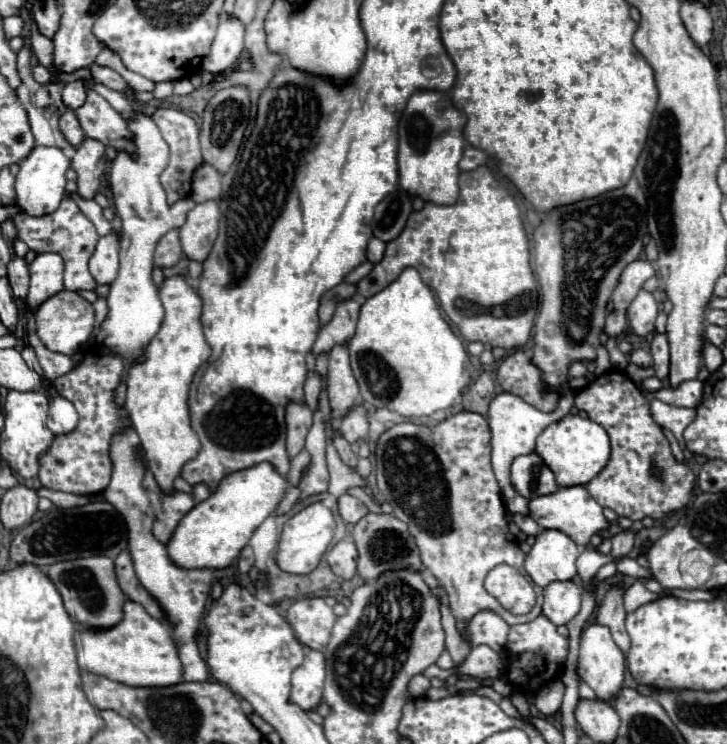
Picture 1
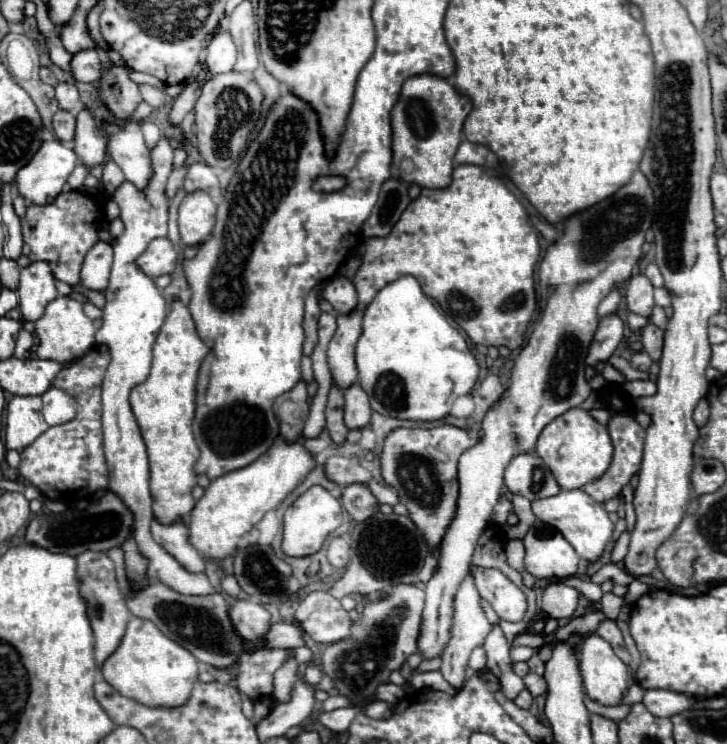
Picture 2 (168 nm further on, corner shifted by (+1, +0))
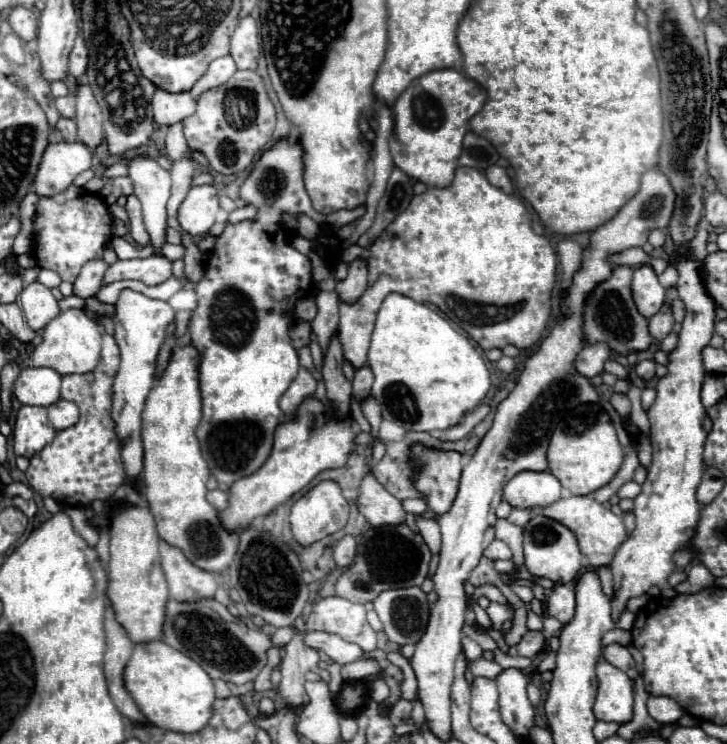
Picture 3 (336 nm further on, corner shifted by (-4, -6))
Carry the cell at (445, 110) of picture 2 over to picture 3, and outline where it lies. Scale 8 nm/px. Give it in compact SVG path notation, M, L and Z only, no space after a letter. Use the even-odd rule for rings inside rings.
M439 69L431 71L417 81L413 81L403 95L393 105L393 133L389 137L389 149L393 155L395 167L399 167L405 175L415 181L421 181L429 187L449 187L457 169L457 159L461 155L463 137L467 133L469 119L483 107L485 103L485 89L477 85L473 79L467 79L459 71L453 69Z

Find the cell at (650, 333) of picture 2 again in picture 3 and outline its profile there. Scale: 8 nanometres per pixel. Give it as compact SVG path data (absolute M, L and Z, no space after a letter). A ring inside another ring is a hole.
M667 305L661 307L661 311L657 315L653 315L649 319L649 333L655 341L663 341L665 335L673 329L673 315L671 315L671 309Z

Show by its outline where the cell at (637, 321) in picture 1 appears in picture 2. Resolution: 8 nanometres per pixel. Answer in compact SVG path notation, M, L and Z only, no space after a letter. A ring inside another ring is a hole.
M636 273L628 279L626 305L628 305L628 311L638 313L642 317L650 317L654 309L654 287L646 275Z

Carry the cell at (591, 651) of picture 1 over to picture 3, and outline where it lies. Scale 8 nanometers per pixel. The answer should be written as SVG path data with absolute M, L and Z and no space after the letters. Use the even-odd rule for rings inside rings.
M609 661L597 663L597 701L593 713L601 721L627 723L633 717L633 681Z

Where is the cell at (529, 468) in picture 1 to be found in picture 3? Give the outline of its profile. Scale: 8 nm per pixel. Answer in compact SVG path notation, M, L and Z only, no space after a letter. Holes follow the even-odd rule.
M521 471L507 485L503 499L515 509L533 509L555 503L561 497L561 483L551 471Z

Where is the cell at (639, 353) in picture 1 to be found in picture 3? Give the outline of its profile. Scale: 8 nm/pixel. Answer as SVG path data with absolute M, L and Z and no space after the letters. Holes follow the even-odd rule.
M639 361L637 365L635 365L635 373L641 377L641 379L645 379L645 381L651 381L653 377L655 377L655 361Z

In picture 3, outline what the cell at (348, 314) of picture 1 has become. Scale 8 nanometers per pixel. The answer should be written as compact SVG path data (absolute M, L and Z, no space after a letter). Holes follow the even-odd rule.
M363 259L349 265L349 275L335 283L335 291L341 303L355 303L367 289L367 267Z

